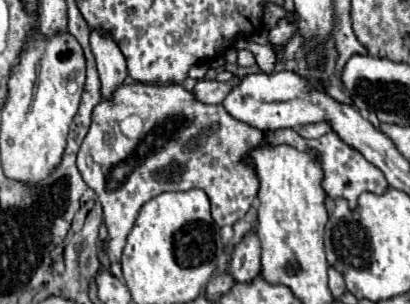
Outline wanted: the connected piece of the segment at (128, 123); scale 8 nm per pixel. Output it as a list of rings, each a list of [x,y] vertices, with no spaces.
[[[124,84],[114,92],[114,98],[110,102],[100,102],[94,108],[90,132],[78,152],[78,170],[84,182],[98,194],[104,208],[110,274],[114,278],[122,278],[120,256],[126,244],[126,236],[138,218],[140,206],[156,194],[202,188],[210,198],[212,218],[218,226],[232,226],[238,218],[242,218],[252,206],[258,192],[258,178],[252,166],[246,162],[246,154],[250,152],[250,148],[258,146],[262,138],[264,132],[232,118],[222,104],[204,104],[180,84]]]

